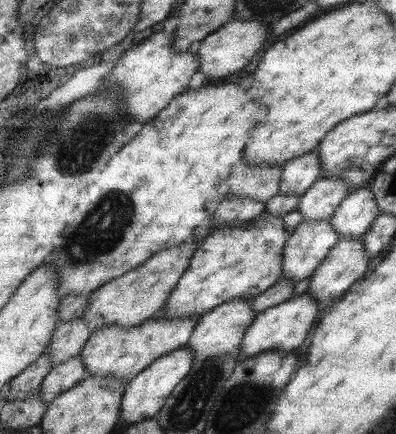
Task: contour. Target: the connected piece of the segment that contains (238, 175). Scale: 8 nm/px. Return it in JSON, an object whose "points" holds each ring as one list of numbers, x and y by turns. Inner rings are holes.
{"points":[[239,160,231,170,228,196,237,198,253,198,259,202,267,202,278,194,279,181,283,173,283,164,275,164,269,168,247,166,245,160]]}

